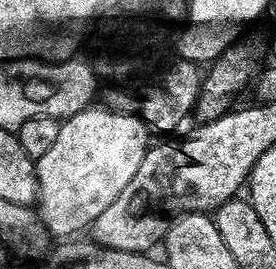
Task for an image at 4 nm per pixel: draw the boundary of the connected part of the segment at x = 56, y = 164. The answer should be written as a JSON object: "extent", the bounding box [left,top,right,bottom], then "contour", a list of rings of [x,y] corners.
{"extent":[37,104,151,235],"contour":[[[90,104],[84,110],[64,119],[54,146],[37,163],[37,197],[39,217],[50,235],[77,234],[81,229],[92,227],[95,216],[131,184],[145,151],[151,145],[151,131],[137,114],[124,114],[110,110],[104,104]]]}

